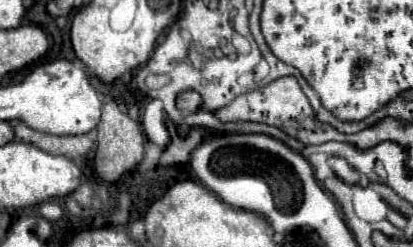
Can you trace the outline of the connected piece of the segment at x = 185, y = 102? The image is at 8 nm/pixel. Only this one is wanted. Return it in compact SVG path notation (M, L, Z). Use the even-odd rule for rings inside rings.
M183 91L181 95L177 95L177 109L179 111L199 111L201 107L201 97L197 95L197 91Z

